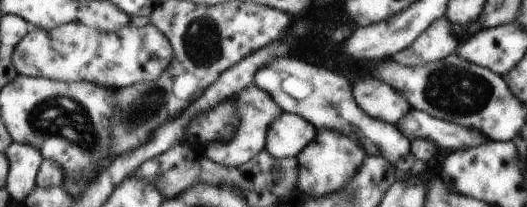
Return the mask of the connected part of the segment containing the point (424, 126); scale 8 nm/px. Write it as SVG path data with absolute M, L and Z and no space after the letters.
M420 110L408 111L402 119L398 119L396 129L410 141L426 138L433 141L437 147L452 151L480 147L482 143L486 143L486 137L478 129L450 123Z

